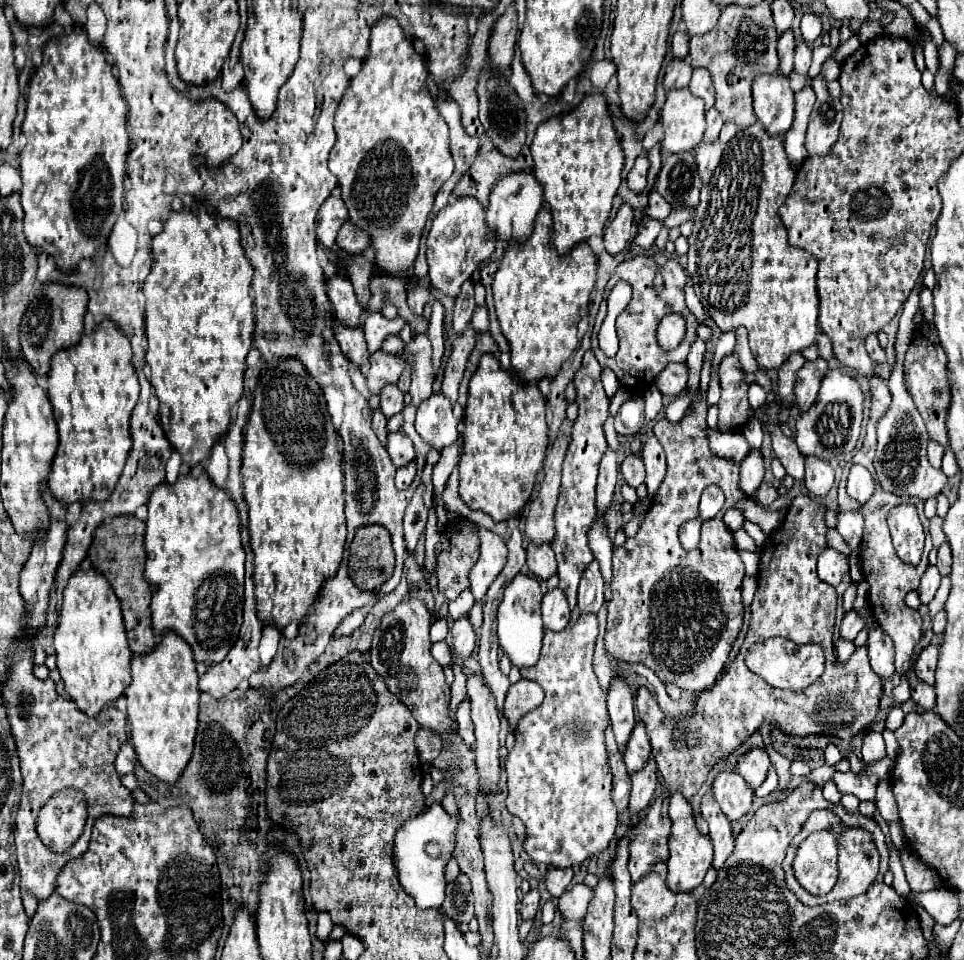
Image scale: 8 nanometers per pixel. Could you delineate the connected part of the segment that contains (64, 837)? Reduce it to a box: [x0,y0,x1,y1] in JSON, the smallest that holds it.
[36,804,88,852]

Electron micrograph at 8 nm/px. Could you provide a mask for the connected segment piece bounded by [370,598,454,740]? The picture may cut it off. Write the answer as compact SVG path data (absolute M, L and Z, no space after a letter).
M410 598L400 602L392 612L384 614L380 626L374 630L372 638L372 668L382 676L388 690L394 692L412 712L412 716L420 722L420 726L432 728L442 740L454 730L452 720L448 716L450 702L450 686L444 680L442 666L430 654L430 630L432 616L426 604L418 598Z

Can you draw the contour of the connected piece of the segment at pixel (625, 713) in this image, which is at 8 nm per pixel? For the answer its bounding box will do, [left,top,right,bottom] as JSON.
[608,676,636,750]

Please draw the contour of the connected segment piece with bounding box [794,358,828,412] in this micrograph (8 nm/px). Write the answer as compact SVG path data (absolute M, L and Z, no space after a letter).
M818 358L816 362L806 362L800 372L798 372L798 378L796 378L796 406L804 412L808 410L814 400L816 400L816 394L818 394L818 388L820 388L820 382L822 382L822 376L828 372L828 364L826 360Z

